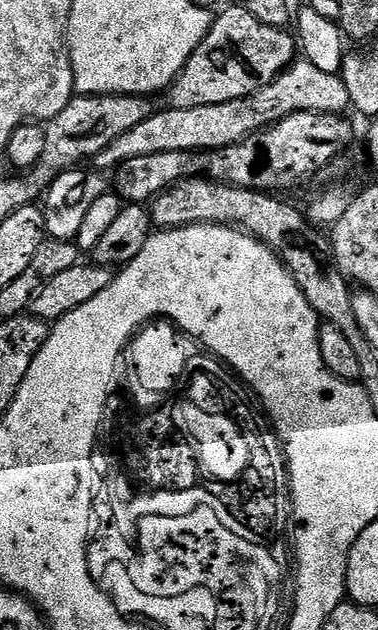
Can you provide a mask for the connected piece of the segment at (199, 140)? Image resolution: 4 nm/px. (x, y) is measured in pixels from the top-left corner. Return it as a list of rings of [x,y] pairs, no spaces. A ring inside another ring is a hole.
[[[297,59],[275,78],[267,87],[255,91],[250,97],[235,99],[231,103],[215,103],[215,107],[187,107],[186,109],[162,108],[151,115],[135,131],[119,135],[95,158],[95,165],[101,171],[116,170],[127,159],[138,155],[159,155],[175,151],[208,151],[222,149],[239,143],[244,137],[268,129],[276,121],[287,119],[296,113],[339,113],[350,108],[347,85],[336,74],[327,74],[315,67],[313,62]],[[346,109],[346,110],[345,110]]]

